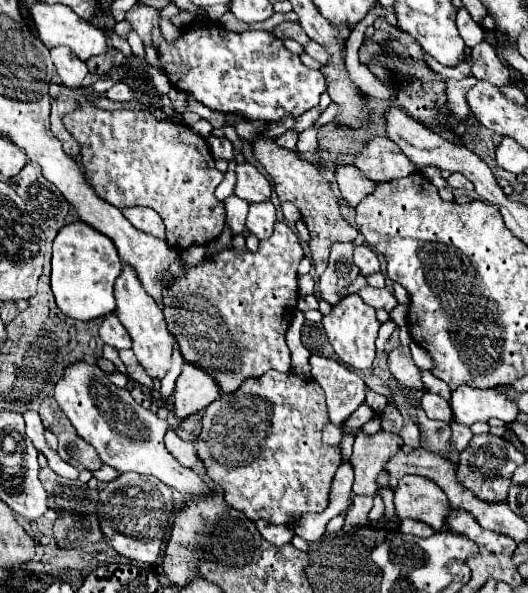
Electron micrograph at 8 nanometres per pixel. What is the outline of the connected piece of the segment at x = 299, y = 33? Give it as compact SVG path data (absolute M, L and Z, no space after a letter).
M280 23L274 31L272 31L278 39L282 39L282 37L290 37L290 39L296 39L302 47L306 47L308 43L310 43L310 39L308 39L308 35L302 31L302 27L298 25L298 23Z

